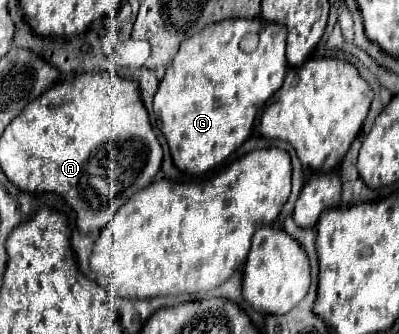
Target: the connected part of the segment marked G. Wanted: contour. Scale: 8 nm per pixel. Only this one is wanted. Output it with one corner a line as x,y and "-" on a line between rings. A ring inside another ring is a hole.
260,17
220,21
202,29
194,37
184,39
154,97
154,111
162,117
162,133
170,145
174,165
184,173
200,175
228,159
232,151
250,137
258,111
282,87
286,67
286,29
-
253,34
258,35
260,41
256,49
250,51
246,43
244,46
243,39

